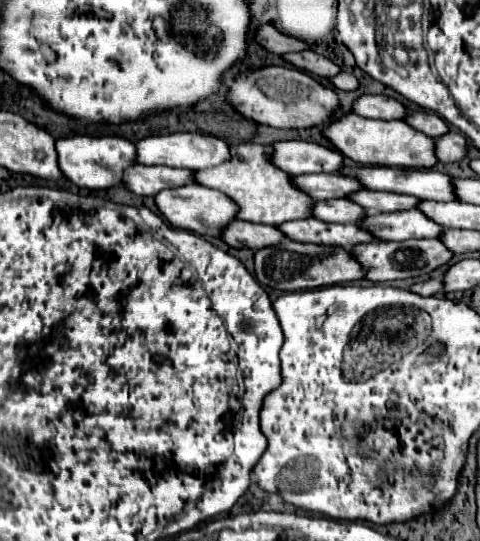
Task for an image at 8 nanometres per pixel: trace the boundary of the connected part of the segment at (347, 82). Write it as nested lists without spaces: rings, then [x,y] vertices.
[[[347,72],[335,76],[331,82],[333,82],[333,86],[339,88],[339,90],[357,90],[357,88],[359,88],[359,80],[357,80],[353,74],[347,74]]]

